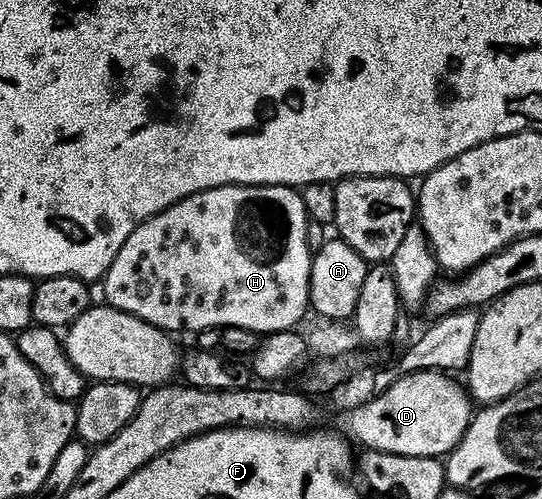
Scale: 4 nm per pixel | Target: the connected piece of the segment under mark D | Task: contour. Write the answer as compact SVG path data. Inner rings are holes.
M437 369L403 373L395 378L386 390L383 388L370 402L355 409L345 410L343 417L346 418L342 421L343 427L341 426L345 436L351 442L359 441L366 449L384 451L392 455L445 458L446 454L456 447L456 443L460 443L464 431L472 420L472 398L464 388L463 382L453 381L455 378L451 374L440 373Z

